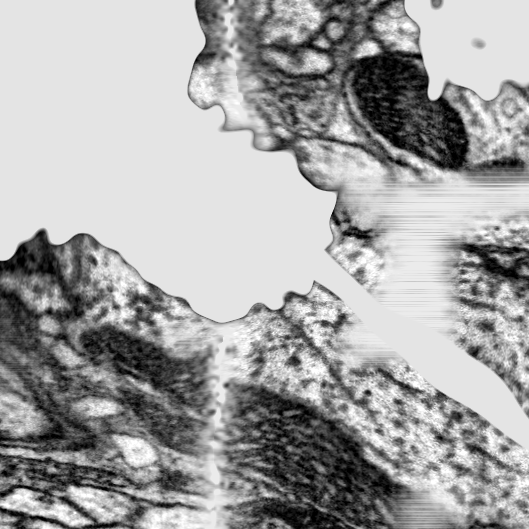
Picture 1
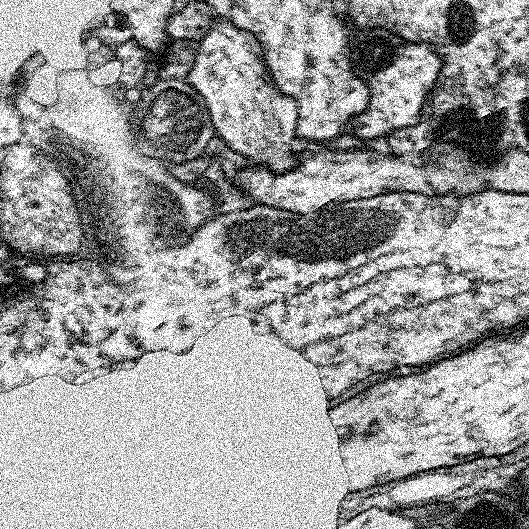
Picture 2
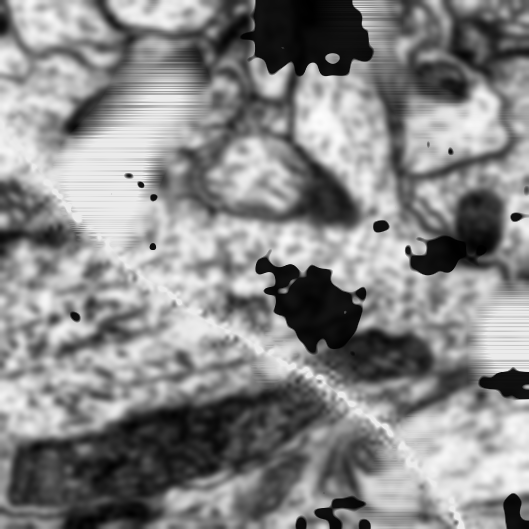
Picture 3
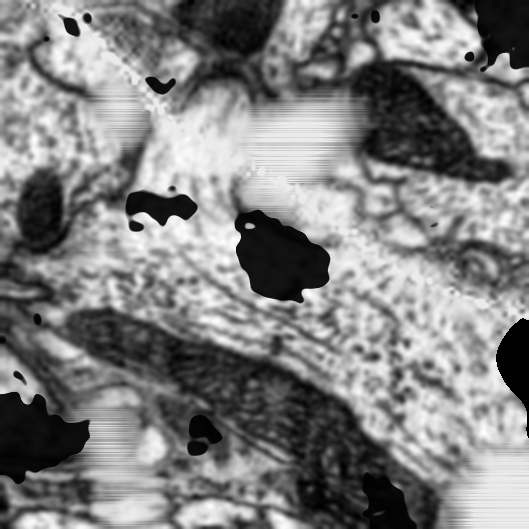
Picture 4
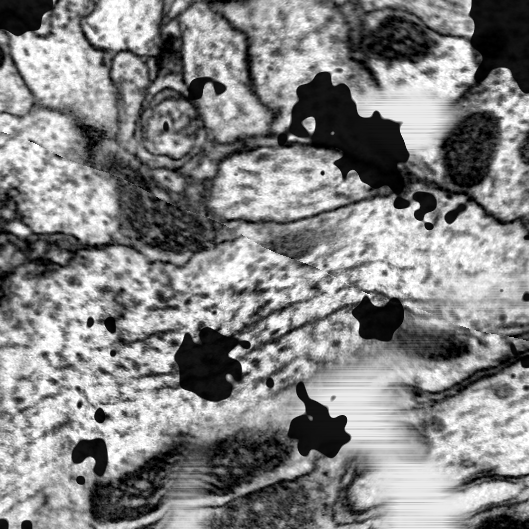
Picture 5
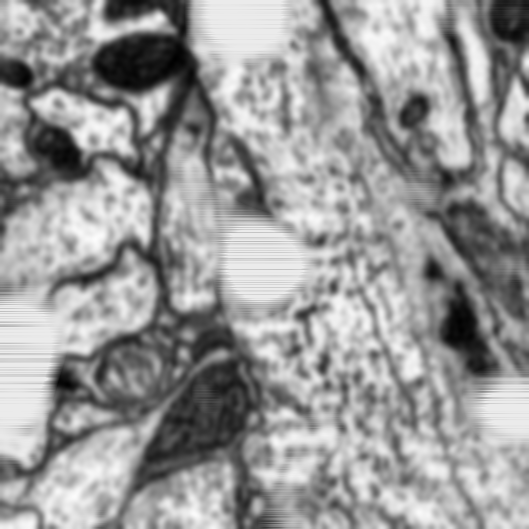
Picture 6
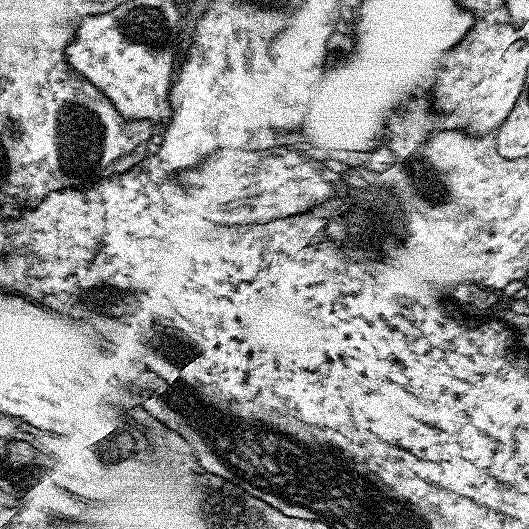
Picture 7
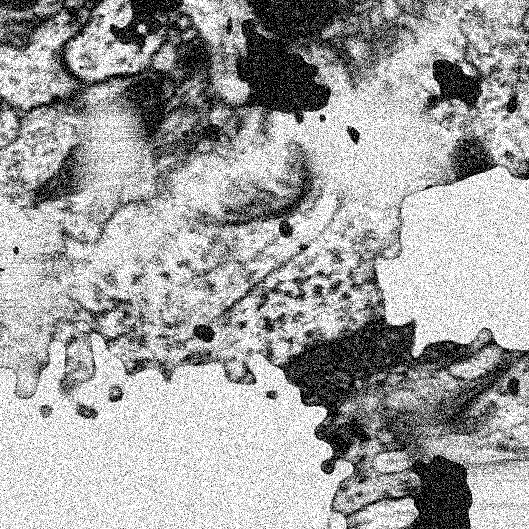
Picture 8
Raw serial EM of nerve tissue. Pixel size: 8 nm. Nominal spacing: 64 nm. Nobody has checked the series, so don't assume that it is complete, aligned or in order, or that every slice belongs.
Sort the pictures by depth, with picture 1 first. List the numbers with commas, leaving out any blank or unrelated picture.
1, 4, 8, 3, 7, 5, 6, 2

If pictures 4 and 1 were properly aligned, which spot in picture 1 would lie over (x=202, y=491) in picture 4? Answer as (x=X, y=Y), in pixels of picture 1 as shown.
(x=189, y=503)

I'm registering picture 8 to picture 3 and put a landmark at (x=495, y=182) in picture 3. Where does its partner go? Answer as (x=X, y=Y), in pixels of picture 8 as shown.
(x=474, y=113)

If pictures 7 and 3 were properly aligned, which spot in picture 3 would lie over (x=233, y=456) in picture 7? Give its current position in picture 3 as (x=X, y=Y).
(x=265, y=436)

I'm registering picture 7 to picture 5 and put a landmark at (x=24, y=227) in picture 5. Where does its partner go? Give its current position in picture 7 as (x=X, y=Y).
(x=512, y=280)

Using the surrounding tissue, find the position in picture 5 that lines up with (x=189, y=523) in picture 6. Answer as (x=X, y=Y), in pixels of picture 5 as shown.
(x=55, y=183)

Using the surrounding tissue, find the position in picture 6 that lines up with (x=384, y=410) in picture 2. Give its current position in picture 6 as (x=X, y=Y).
(x=412, y=133)

